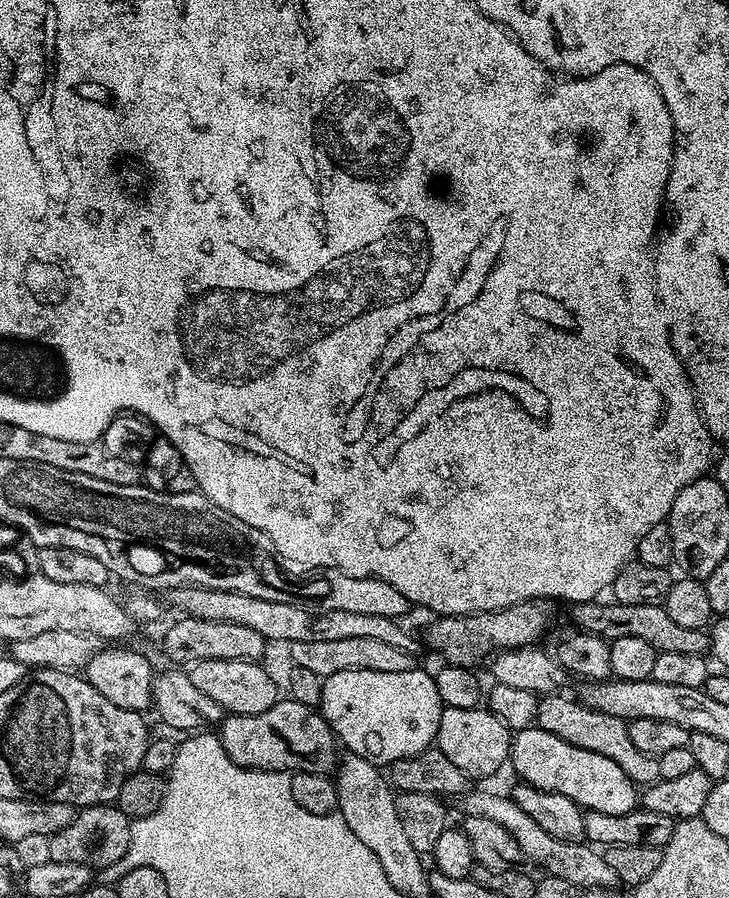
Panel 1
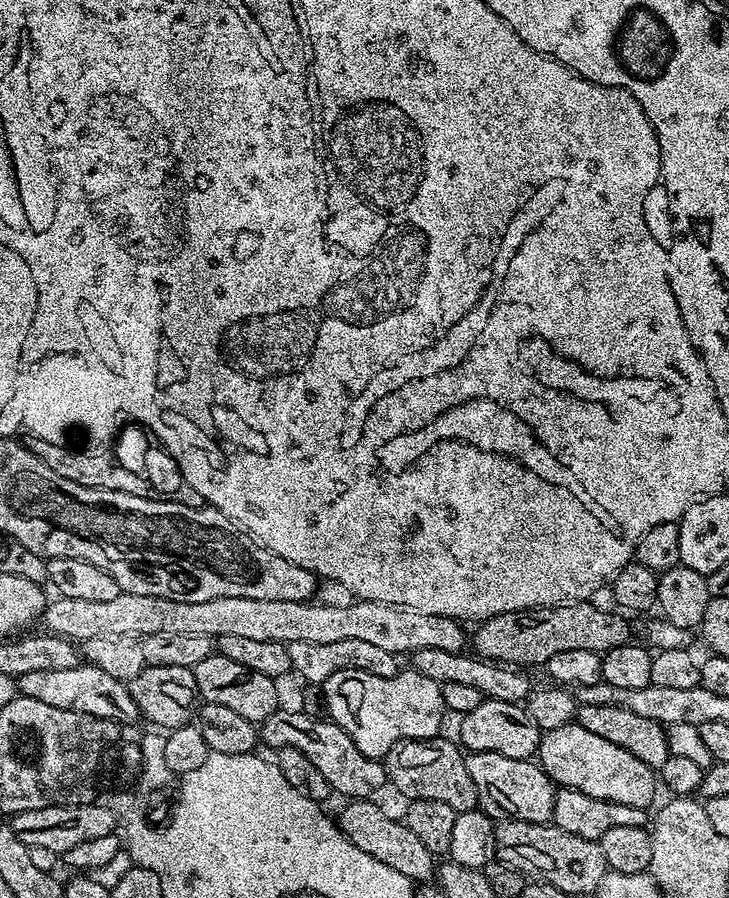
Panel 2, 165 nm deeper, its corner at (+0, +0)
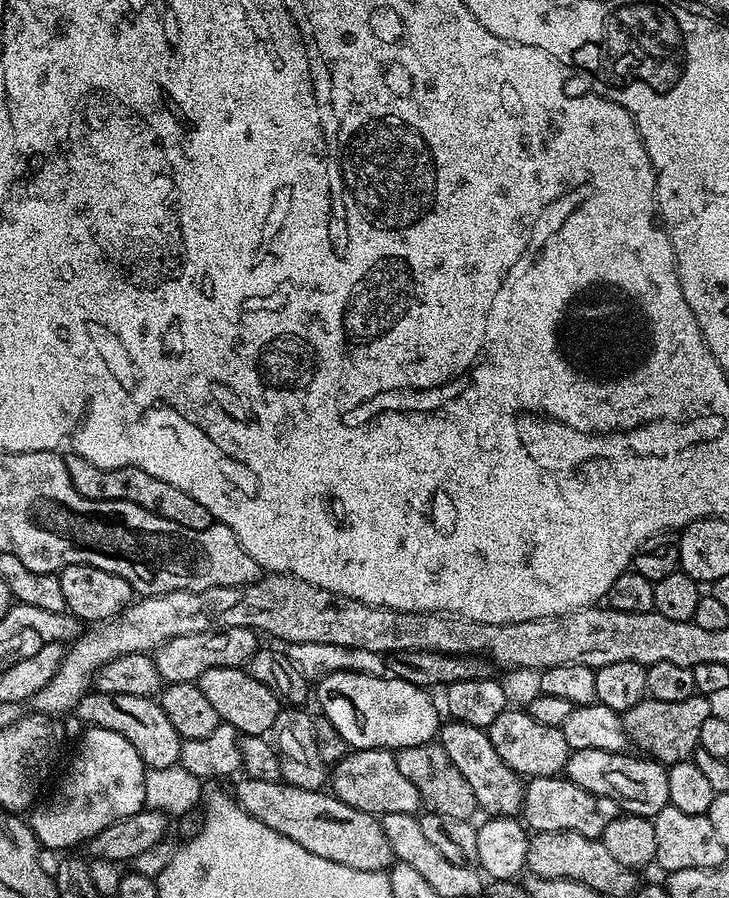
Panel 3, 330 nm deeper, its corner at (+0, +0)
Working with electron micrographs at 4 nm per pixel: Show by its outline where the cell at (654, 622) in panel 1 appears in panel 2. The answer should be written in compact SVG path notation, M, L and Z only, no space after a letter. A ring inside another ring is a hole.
M565 602L559 606L489 616L477 627L480 629L476 632L474 652L489 662L503 662L508 666L544 666L554 654L562 654L562 650L590 650L603 654L630 640L628 624L623 620L625 617L619 611L611 611L595 608L592 602Z

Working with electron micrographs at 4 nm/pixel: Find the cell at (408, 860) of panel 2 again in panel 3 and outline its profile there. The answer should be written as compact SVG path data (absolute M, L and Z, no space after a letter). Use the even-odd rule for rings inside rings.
M240 778L236 782L234 800L241 810L270 826L270 830L290 838L302 846L302 850L310 850L310 854L318 854L318 858L367 872L379 872L393 863L390 844L386 842L379 819L373 813L358 810L327 791L302 790L280 780Z

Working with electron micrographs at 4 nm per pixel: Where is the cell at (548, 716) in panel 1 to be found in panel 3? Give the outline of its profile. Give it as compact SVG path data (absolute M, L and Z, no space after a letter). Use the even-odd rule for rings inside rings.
M693 694L682 702L662 702L645 698L622 713L624 729L629 741L635 747L637 744L641 748L637 748L641 753L667 766L679 760L687 760L695 753L698 747L698 729L708 716L713 715L712 703L703 694Z

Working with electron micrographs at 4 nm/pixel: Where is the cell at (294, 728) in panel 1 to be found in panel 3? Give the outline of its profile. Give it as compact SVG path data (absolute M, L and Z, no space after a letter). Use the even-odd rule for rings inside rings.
M362 748L349 751L330 772L330 792L342 802L363 812L383 814L386 812L421 811L422 805L414 782L409 782L398 770L398 762L391 751L383 748Z

